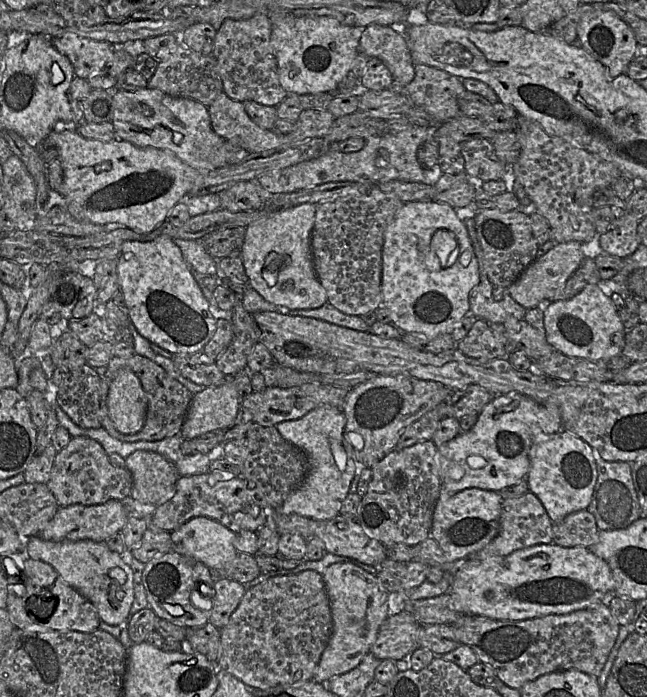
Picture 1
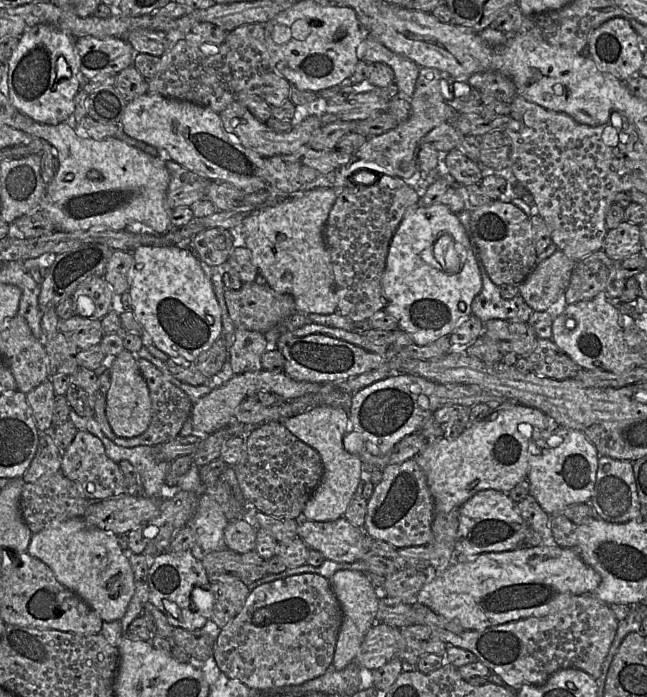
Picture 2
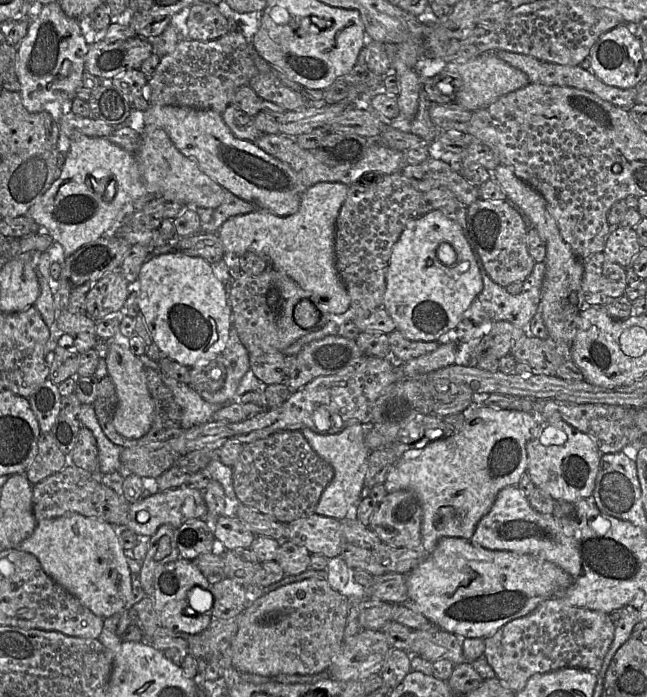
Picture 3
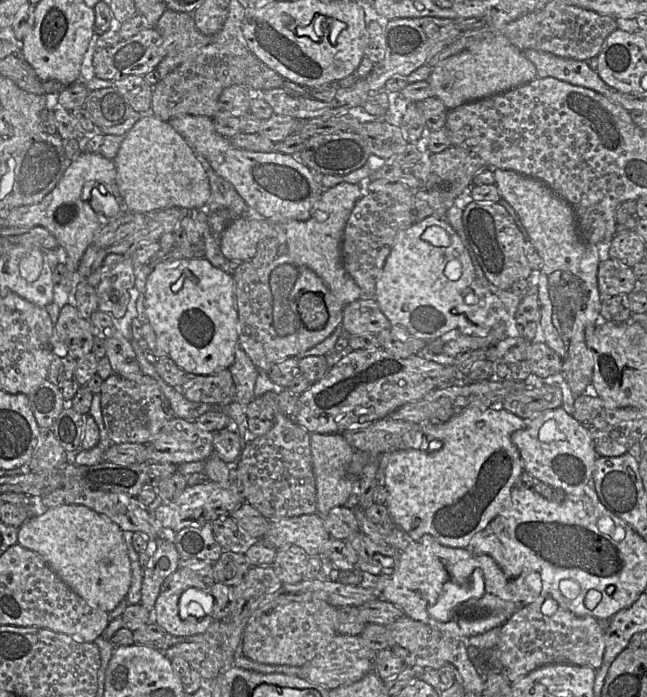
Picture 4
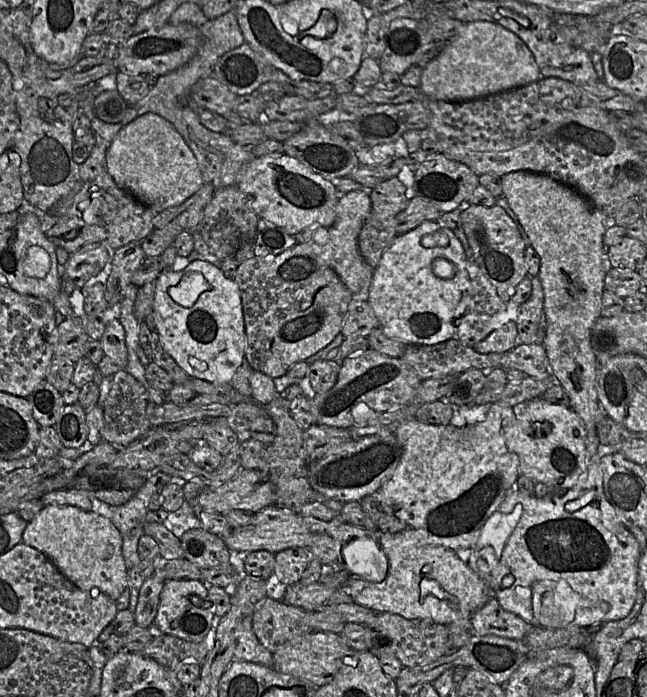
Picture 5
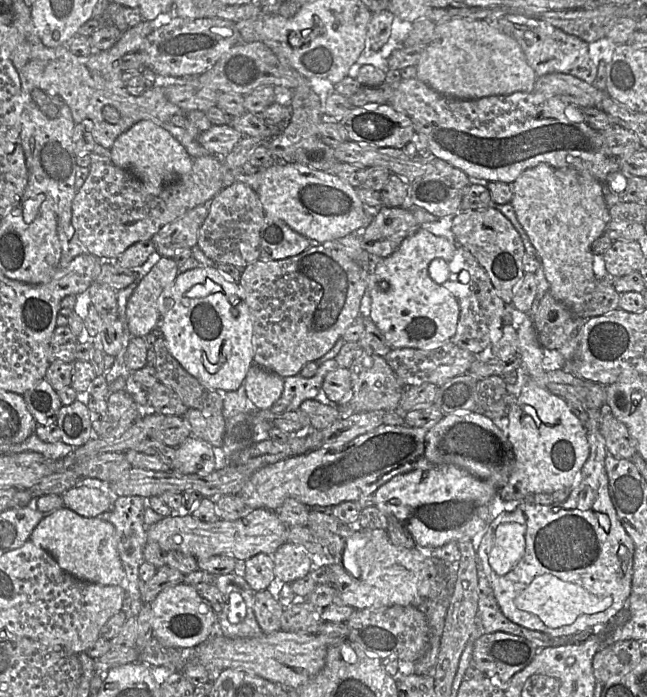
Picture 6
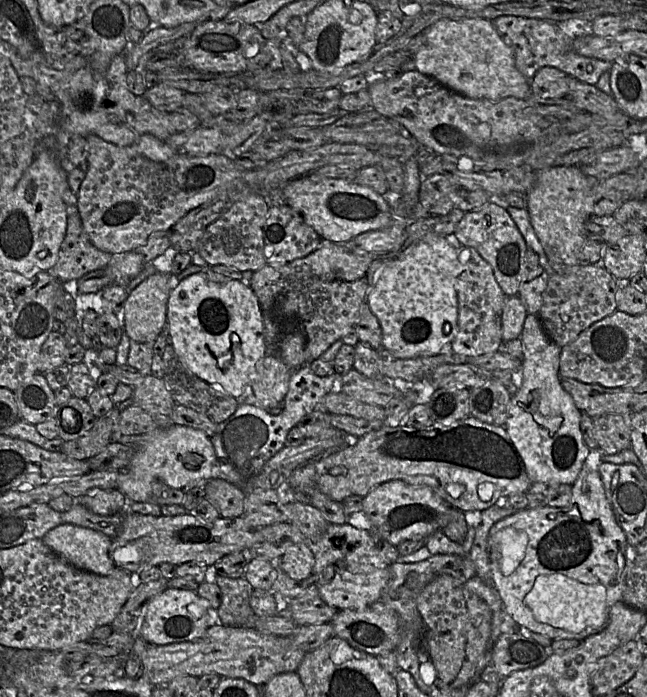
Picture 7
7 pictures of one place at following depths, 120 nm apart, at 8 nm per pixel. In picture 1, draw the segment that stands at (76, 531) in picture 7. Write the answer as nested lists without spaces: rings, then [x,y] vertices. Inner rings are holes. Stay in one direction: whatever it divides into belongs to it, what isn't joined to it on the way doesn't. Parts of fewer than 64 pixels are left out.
[[[37,535],[29,538],[25,545],[25,553],[34,560],[50,564],[59,573],[64,582],[79,591],[94,605],[100,620],[111,626],[118,626],[127,621],[134,600],[133,572],[130,566],[125,563],[122,556],[117,552],[111,551],[106,542],[92,540],[52,541],[45,540]]]

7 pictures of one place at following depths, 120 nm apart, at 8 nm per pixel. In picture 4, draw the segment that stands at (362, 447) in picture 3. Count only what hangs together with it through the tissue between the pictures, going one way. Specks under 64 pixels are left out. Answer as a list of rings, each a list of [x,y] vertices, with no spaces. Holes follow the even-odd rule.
[[[312,433],[310,434],[310,452],[316,483],[316,513],[325,516],[332,508],[343,506],[356,490],[357,479],[348,473],[355,450],[341,433]]]

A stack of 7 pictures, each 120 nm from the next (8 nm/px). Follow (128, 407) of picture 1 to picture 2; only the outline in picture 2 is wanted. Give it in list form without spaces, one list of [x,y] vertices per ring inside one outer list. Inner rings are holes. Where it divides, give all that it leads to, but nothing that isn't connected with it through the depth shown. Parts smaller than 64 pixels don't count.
[[[124,349],[110,364],[111,385],[107,393],[106,416],[113,432],[119,437],[133,438],[146,431],[151,421],[151,400],[145,379],[143,378],[138,364],[137,355]]]

